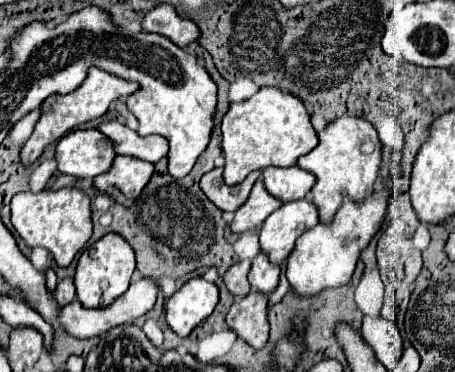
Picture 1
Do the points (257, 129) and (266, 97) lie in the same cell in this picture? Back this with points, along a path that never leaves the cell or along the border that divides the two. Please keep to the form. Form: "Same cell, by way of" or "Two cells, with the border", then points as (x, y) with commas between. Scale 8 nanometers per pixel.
Same cell, by way of (267, 113)

